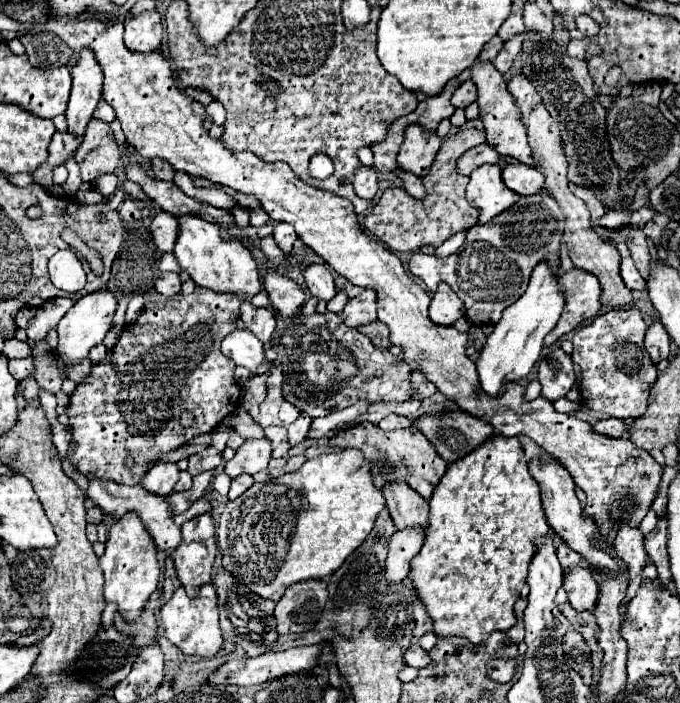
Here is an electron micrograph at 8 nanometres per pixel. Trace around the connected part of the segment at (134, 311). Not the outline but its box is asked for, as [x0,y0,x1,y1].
[126,294,144,324]

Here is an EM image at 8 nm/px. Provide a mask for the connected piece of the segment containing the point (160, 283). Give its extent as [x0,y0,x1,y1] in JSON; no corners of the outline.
[154,272,180,296]

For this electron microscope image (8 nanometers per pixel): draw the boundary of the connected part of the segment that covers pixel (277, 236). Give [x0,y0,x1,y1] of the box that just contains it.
[274,222,296,254]

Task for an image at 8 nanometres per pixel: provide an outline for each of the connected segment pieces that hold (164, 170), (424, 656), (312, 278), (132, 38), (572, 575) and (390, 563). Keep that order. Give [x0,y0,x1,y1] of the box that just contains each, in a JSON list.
[[150,158,174,180],[404,646,430,668],[304,264,336,300],[124,12,162,52],[564,564,598,610],[386,526,424,582]]

